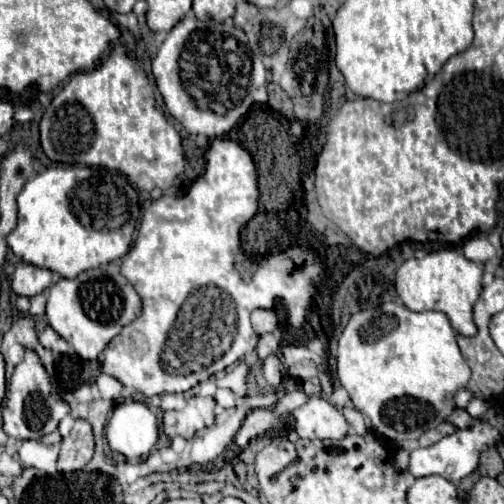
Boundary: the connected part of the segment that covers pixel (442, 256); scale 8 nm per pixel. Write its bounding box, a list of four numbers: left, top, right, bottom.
[396,243,484,335]

